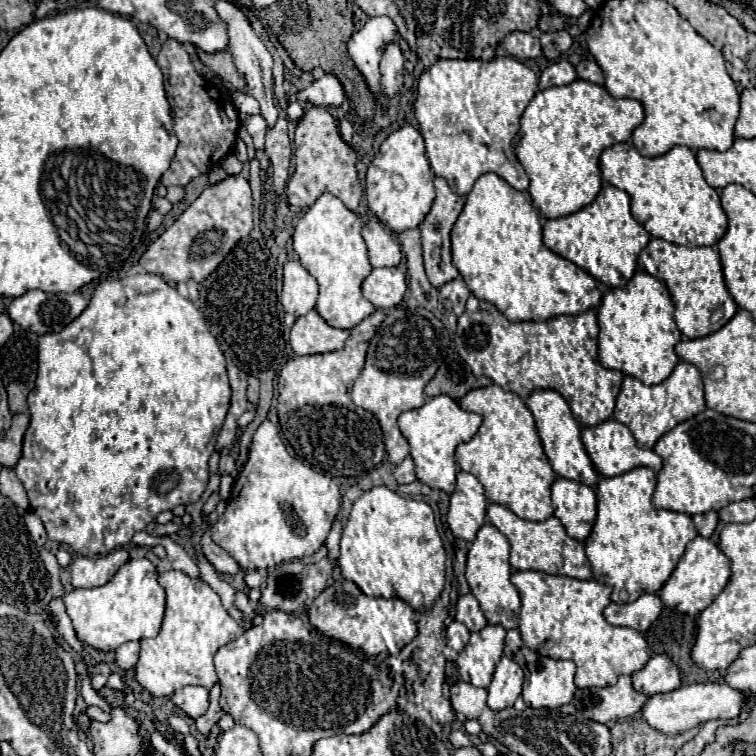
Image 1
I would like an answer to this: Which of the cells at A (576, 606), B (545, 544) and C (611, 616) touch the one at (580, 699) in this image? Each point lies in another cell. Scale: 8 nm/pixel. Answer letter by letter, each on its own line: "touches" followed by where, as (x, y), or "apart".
A: touches (605, 686)
B: apart
C: apart

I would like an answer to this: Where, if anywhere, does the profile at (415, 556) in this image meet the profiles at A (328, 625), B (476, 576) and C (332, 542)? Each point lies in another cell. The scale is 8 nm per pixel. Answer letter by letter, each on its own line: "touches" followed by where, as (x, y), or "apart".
A: touches (380, 596)
B: apart
C: touches (339, 543)

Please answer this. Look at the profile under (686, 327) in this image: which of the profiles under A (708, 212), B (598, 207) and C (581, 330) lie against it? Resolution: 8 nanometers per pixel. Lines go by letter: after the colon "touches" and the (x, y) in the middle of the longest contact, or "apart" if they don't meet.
A: touches (682, 244)
B: touches (642, 250)
C: apart

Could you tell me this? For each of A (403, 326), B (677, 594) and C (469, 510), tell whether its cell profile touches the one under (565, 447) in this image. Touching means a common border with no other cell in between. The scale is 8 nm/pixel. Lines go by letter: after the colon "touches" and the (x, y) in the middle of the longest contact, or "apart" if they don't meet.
A: apart
B: apart
C: apart

